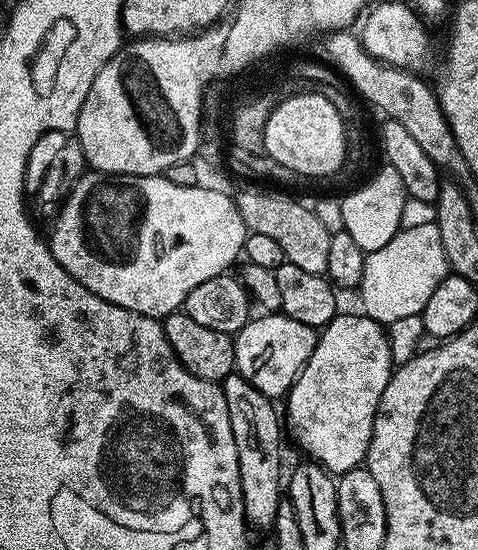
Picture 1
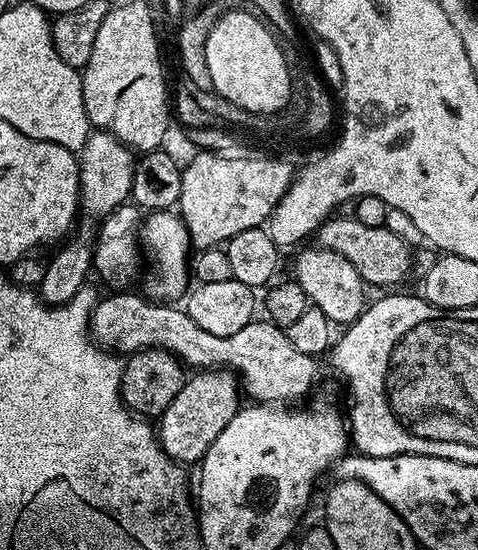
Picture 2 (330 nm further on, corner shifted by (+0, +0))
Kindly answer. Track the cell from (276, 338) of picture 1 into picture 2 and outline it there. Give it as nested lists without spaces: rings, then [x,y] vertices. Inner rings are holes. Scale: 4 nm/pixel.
[[[211,367],[189,375],[174,402],[158,417],[158,435],[164,453],[181,466],[195,465],[203,460],[210,442],[226,430],[226,422],[242,407],[242,385],[235,372],[226,368]]]

